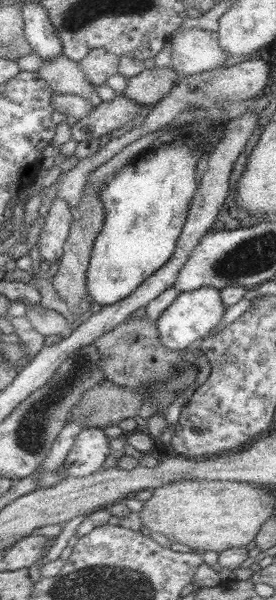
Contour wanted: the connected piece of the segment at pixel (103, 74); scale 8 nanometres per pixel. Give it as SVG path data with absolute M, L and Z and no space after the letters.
M103 48L91 50L79 63L90 82L99 87L103 86L109 77L118 73L120 58Z

